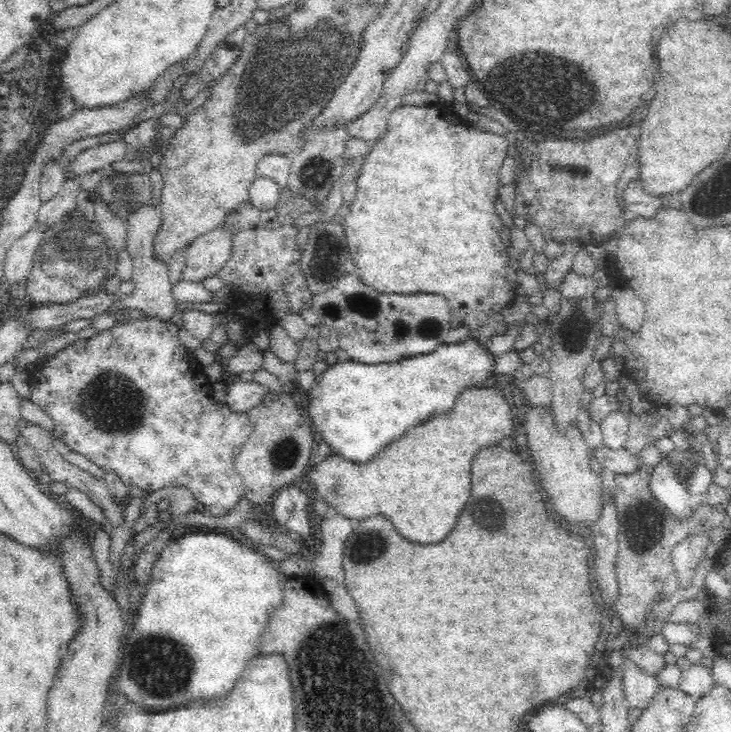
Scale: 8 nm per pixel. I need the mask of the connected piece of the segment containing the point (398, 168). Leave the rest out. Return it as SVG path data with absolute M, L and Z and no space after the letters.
M405 102L396 108L388 120L387 131L376 142L372 149L364 156L361 174L357 177L357 196L351 203L350 215L344 220L345 236L351 260L356 265L356 275L368 288L374 289L382 294L428 292L428 294L442 294L448 300L447 307L451 312L451 329L464 328L468 331L468 337L483 345L495 335L503 336L508 332L503 323L502 310L512 303L516 296L516 275L512 268L508 267L510 260L506 252L506 246L498 238L498 230L503 227L499 216L494 212L494 198L500 188L498 172L502 166L510 143L504 135L484 132L475 128L464 126L462 120L458 118L454 122L446 120L442 116L442 110L437 104L429 106L414 106Z

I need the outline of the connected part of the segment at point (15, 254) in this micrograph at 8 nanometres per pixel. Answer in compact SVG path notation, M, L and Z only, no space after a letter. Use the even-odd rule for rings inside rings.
M30 230L21 240L10 246L2 268L2 279L8 284L23 284L28 278L43 232L46 231Z

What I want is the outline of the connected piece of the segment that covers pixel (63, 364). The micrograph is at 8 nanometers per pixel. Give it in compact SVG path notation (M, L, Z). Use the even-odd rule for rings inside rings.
M149 315L142 318L124 318L116 321L109 330L100 332L88 340L78 339L66 348L58 351L52 360L44 360L43 363L33 368L32 378L29 379L30 398L34 404L38 404L52 419L54 424L53 434L59 440L65 442L66 446L86 456L90 461L96 463L100 468L112 468L122 479L126 486L138 486L146 491L154 491L166 486L185 486L194 494L197 504L208 514L221 516L230 511L238 500L244 496L245 487L243 479L235 469L235 458L242 444L249 436L251 422L246 414L234 415L223 404L215 404L212 399L211 383L203 373L203 367L188 351L188 345L180 340L182 333L176 329L174 323L163 323L158 317Z

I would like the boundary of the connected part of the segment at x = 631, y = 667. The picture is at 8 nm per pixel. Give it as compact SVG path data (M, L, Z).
M628 658L624 660L624 664L621 666L625 670L623 690L628 707L645 710L660 690L658 680L641 672Z

